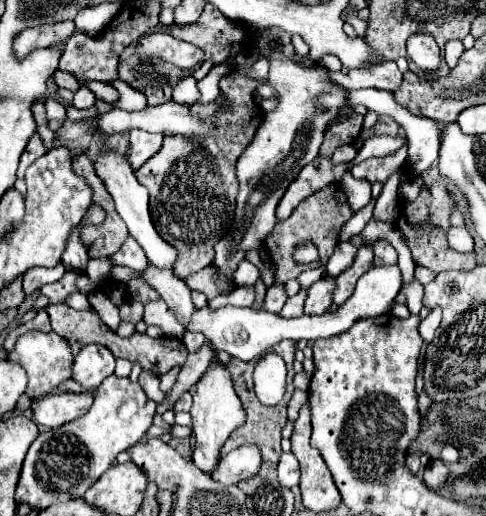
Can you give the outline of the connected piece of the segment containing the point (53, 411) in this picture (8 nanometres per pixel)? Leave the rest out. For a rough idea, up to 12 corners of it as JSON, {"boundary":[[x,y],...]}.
{"boundary":[[94,393],[32,399],[38,425],[56,429],[82,417]]}

